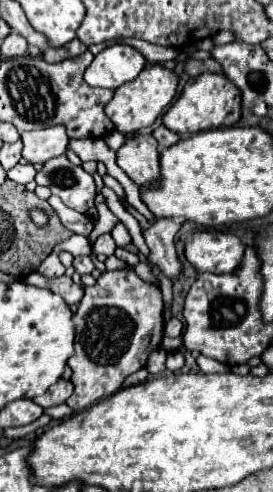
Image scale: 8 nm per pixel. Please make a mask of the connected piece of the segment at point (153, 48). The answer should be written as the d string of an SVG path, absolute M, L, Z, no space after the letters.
M127 38L121 41L127 43L127 45L131 45L131 47L135 47L139 53L143 53L149 63L167 63L167 61L175 59L180 53L180 51L173 49L173 47L153 45L153 43L139 41L139 39L136 38Z

